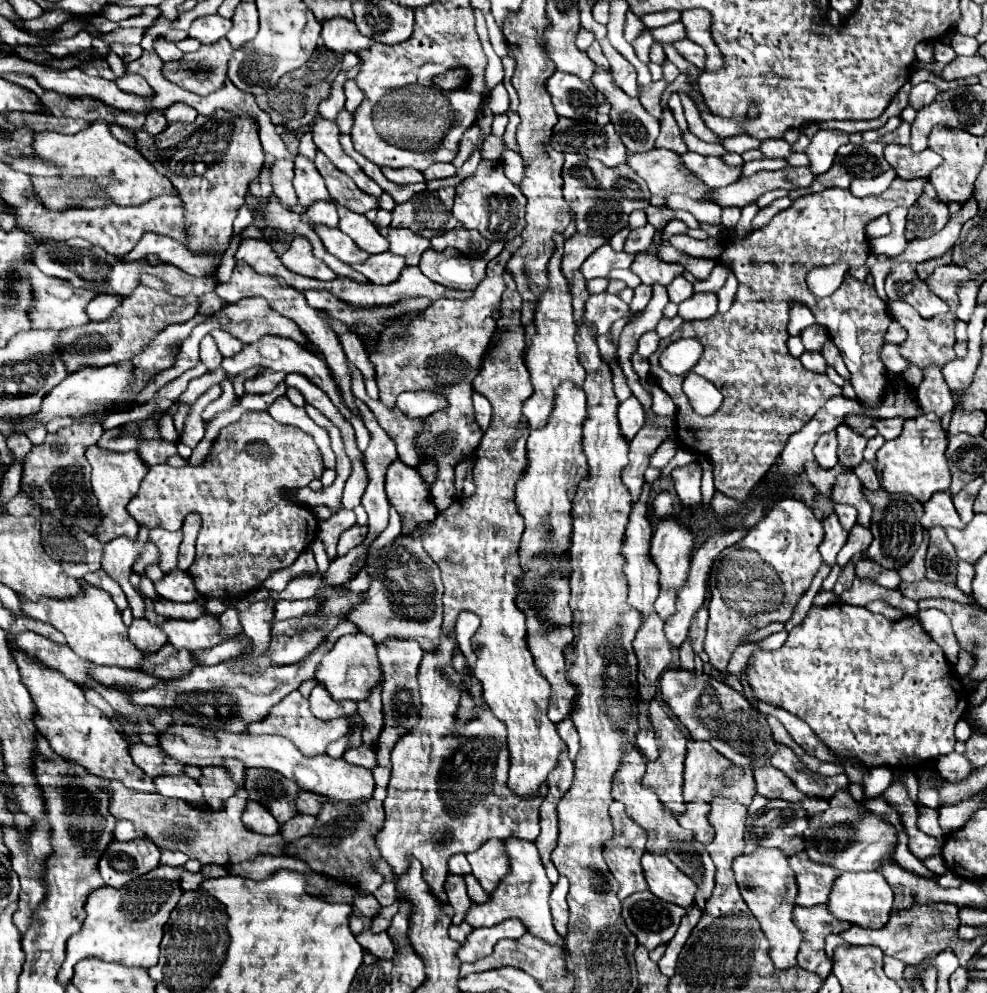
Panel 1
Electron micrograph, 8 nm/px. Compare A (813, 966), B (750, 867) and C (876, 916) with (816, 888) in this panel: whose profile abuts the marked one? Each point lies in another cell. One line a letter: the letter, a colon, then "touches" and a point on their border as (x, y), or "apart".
A: touches (811, 905)
B: touches (794, 879)
C: touches (831, 888)

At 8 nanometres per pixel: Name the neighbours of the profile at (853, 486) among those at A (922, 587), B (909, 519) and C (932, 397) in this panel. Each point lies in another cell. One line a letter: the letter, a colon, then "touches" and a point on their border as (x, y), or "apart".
A: apart
B: touches (870, 505)
C: apart

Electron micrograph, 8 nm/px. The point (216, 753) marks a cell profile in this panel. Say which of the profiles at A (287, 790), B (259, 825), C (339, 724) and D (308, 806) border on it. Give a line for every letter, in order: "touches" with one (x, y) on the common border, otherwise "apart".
A: touches (278, 773)
B: apart
C: touches (290, 741)
D: touches (311, 792)

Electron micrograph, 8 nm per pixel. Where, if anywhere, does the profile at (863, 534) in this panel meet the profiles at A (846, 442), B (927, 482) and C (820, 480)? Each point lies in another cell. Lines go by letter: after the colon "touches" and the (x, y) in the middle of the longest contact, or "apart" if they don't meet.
A: apart
B: apart
C: apart

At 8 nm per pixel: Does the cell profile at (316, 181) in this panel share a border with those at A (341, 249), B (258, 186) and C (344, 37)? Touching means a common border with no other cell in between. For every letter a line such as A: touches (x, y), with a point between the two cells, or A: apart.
A: apart
B: apart
C: apart

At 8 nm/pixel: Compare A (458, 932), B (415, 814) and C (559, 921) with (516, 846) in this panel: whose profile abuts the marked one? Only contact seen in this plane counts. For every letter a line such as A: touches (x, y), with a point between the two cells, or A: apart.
A: touches (470, 924)
B: touches (520, 839)
C: touches (551, 916)

